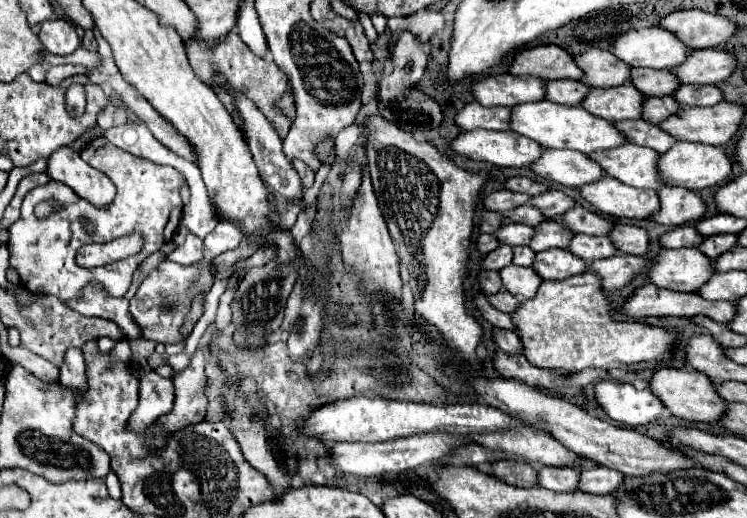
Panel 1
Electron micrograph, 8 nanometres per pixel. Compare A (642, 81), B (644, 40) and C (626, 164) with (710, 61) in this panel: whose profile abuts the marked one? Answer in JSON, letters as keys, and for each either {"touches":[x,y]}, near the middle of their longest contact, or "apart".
{"A":{"touches":[674,77]},"B":{"touches":[681,61]},"C":"apart"}

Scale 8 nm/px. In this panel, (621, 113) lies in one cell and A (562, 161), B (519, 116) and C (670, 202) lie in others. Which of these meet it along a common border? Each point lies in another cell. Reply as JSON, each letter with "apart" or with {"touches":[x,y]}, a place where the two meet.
{"A":"apart","B":{"touches":[595,115]},"C":"apart"}

